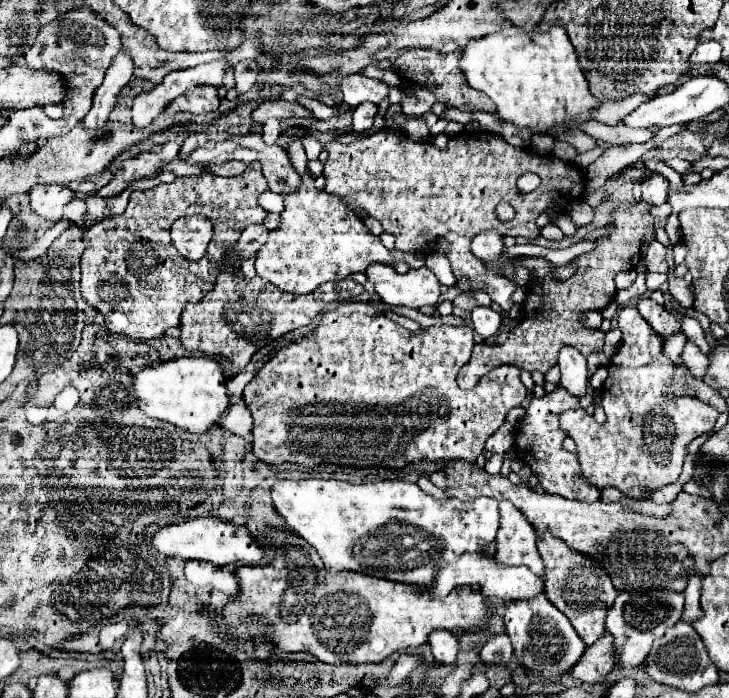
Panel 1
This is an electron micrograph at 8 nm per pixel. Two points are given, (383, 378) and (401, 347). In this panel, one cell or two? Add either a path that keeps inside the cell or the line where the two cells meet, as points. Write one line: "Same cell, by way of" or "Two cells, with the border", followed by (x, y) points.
Same cell, by way of (376, 352)

